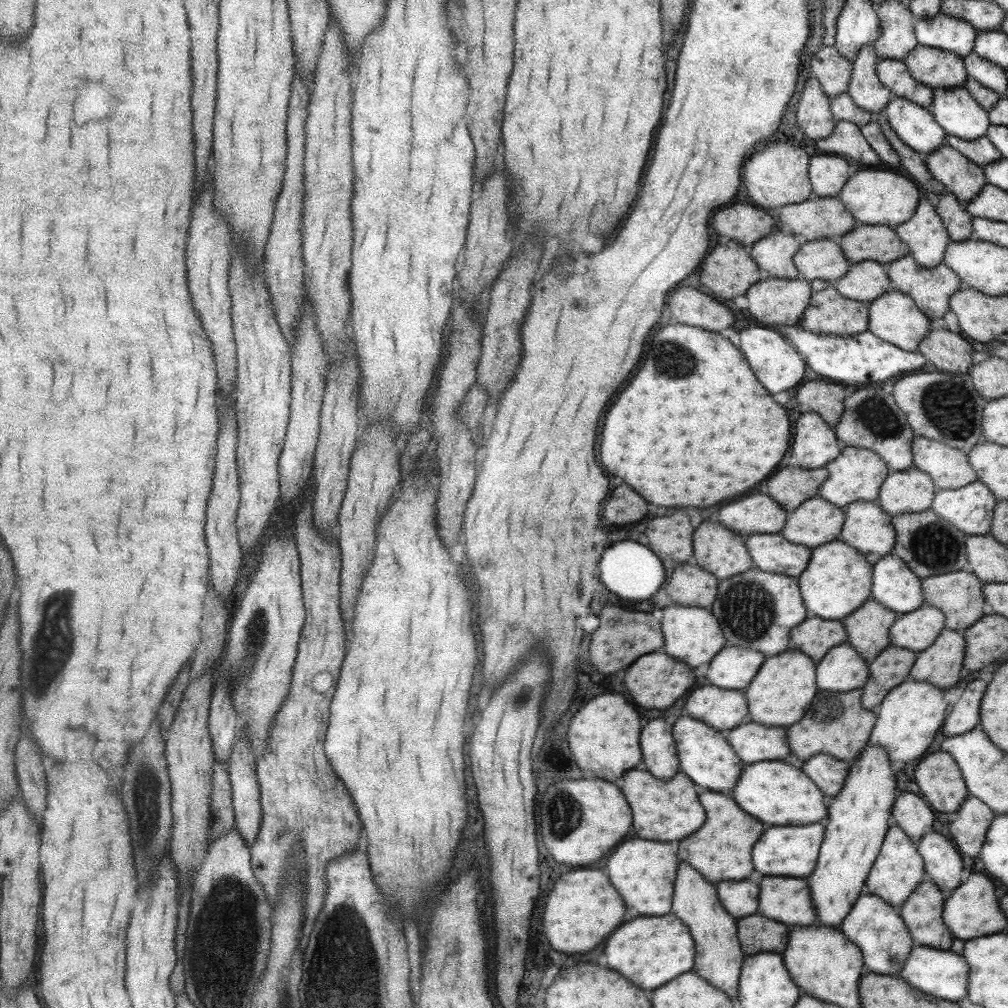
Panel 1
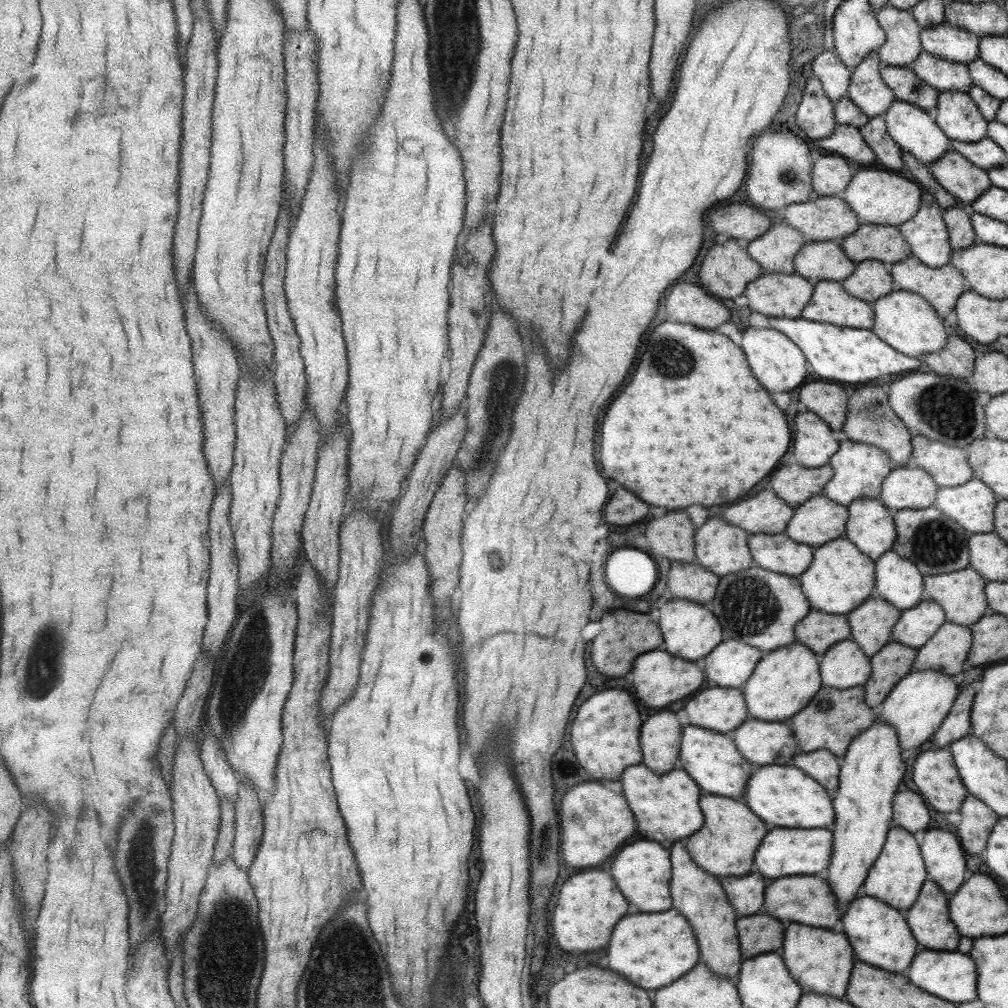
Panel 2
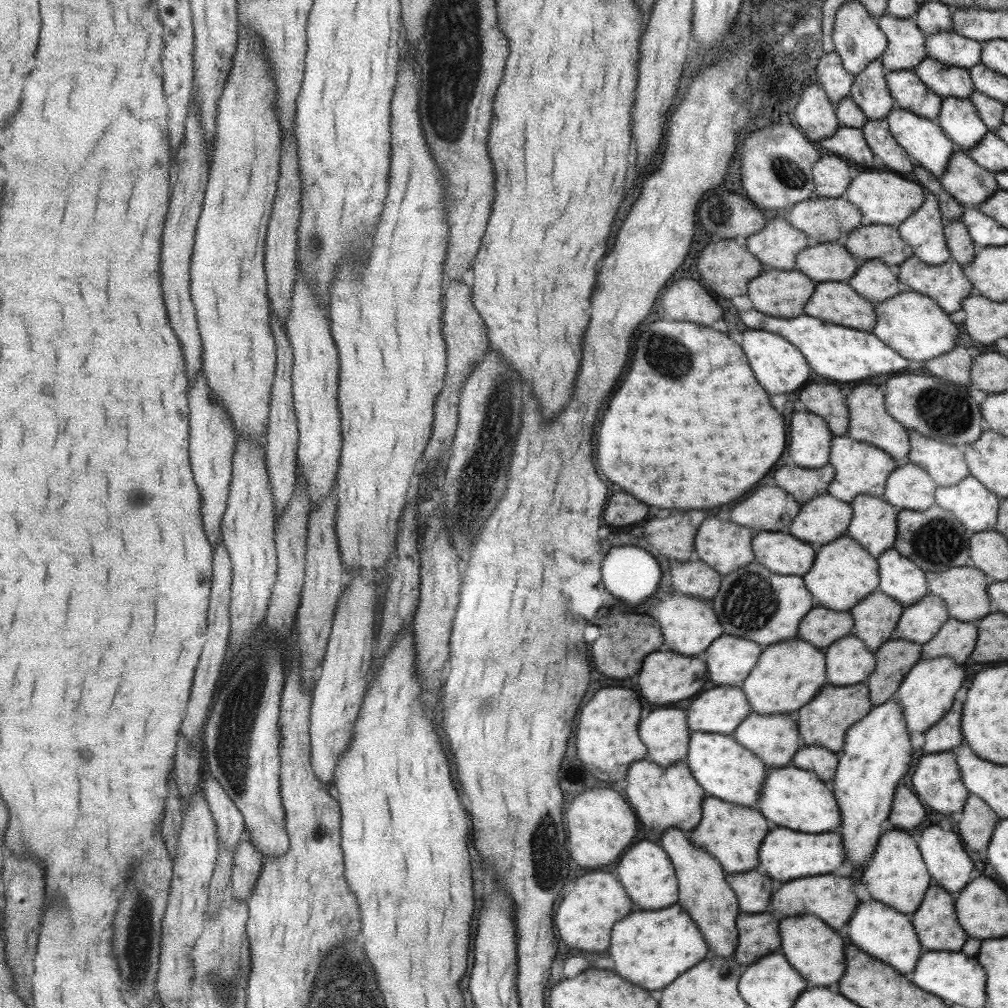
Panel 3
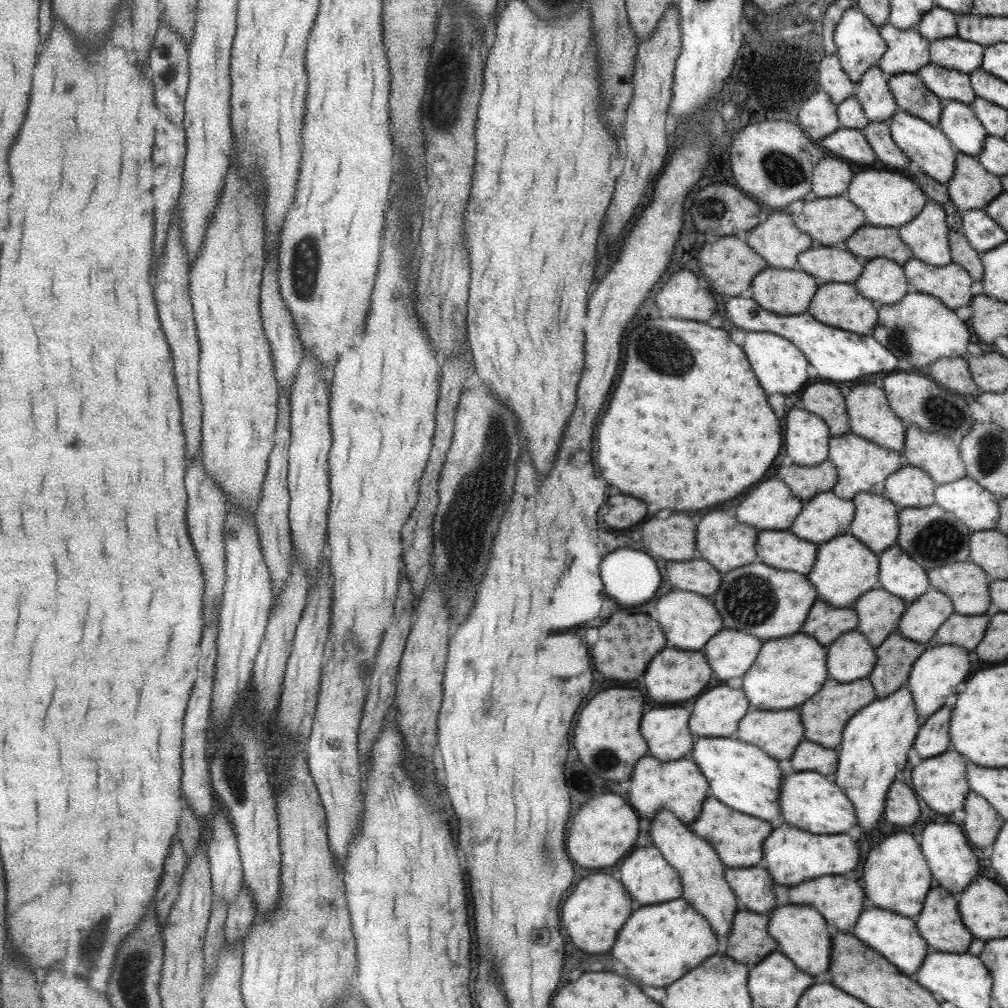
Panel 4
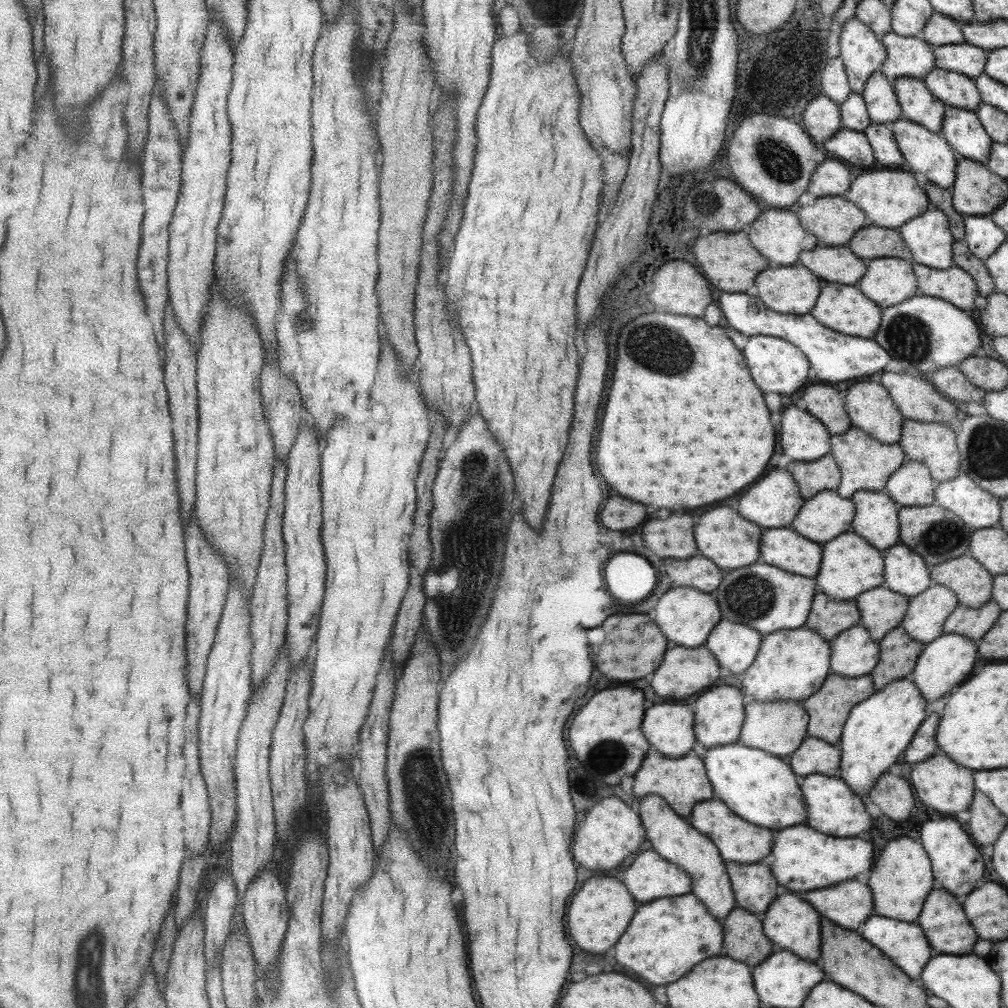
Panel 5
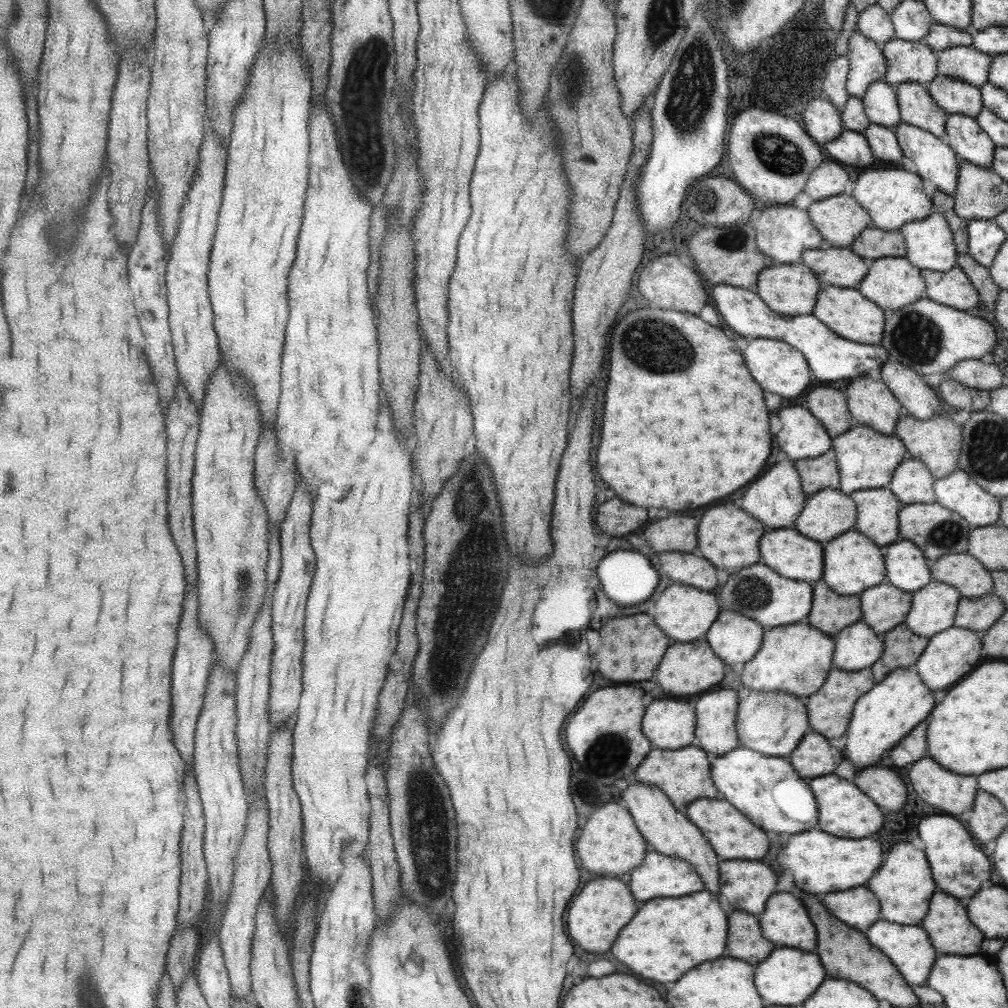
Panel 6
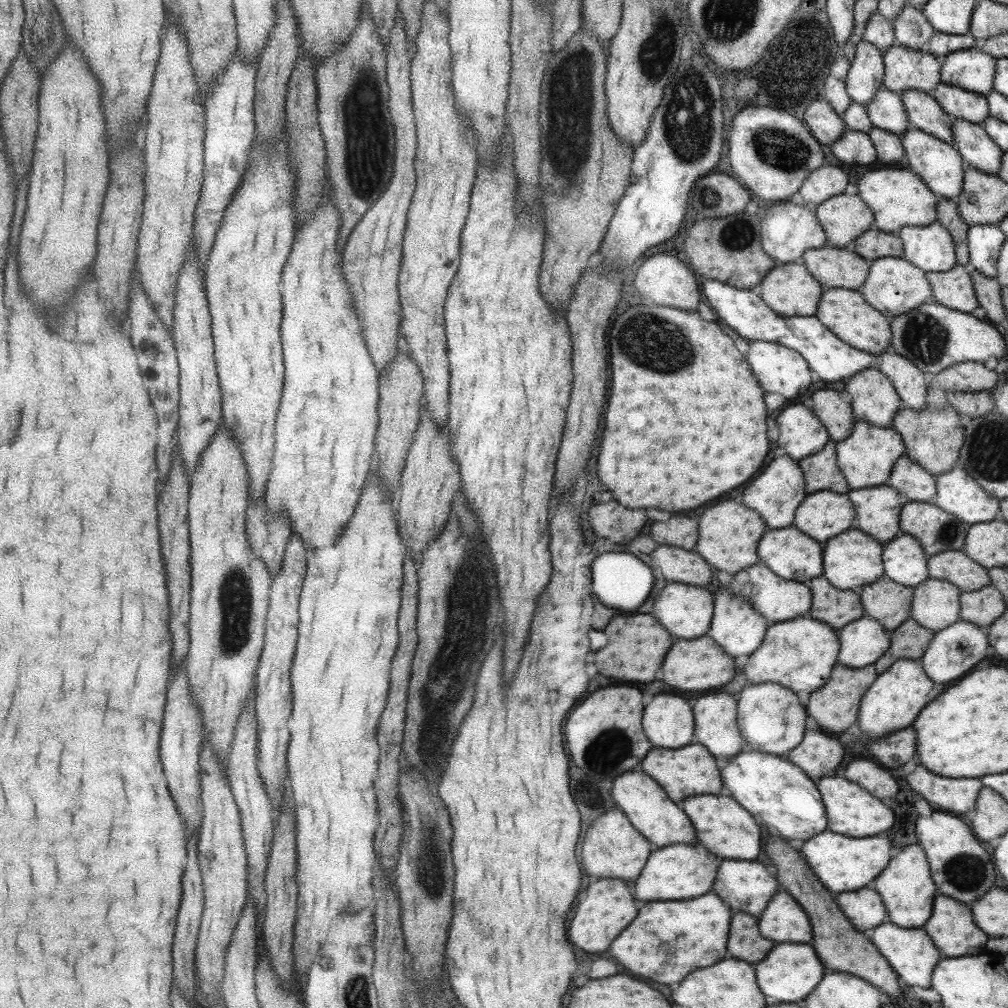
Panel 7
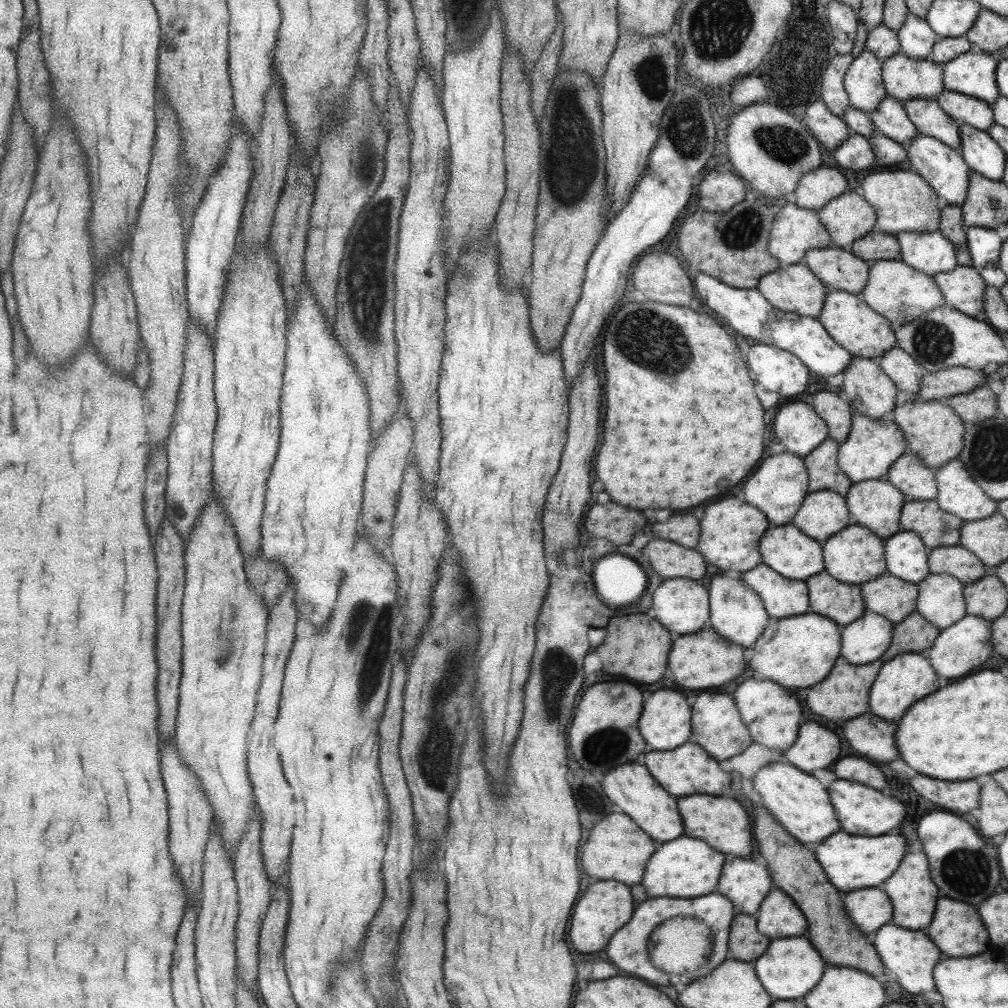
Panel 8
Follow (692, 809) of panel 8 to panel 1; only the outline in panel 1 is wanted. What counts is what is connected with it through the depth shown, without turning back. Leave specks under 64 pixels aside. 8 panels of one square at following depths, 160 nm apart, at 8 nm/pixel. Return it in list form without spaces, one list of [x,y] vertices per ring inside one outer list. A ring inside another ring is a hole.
[[[705,790],[699,794],[699,802],[705,808],[705,824],[689,838],[679,842],[679,860],[687,860],[699,874],[711,882],[735,881],[747,878],[751,868],[751,848],[763,832],[763,824],[735,806],[735,802],[723,794]]]

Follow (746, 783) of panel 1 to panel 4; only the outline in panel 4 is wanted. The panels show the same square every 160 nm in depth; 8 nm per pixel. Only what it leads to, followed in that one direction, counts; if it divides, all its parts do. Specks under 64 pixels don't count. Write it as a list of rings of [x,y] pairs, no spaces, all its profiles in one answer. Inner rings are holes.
[[[803,770],[784,776],[779,806],[785,822],[811,834],[841,834],[855,826],[855,810],[847,796],[834,782],[815,771]]]

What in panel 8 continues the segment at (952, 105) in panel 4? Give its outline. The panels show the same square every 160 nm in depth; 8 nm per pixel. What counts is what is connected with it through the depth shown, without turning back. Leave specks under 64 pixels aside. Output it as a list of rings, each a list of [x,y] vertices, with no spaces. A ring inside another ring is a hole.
[[[967,124],[959,127],[961,152],[963,160],[971,171],[978,172],[989,180],[1000,181],[1006,154],[987,134],[987,131],[977,130]]]

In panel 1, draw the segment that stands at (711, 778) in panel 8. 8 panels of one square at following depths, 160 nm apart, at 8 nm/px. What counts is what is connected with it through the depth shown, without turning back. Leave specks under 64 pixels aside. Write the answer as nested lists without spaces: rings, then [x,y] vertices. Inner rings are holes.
[[[629,770],[623,776],[621,792],[633,810],[633,830],[639,838],[657,842],[683,840],[705,822],[705,812],[697,802],[693,782],[680,770],[670,779],[653,778],[646,770]]]

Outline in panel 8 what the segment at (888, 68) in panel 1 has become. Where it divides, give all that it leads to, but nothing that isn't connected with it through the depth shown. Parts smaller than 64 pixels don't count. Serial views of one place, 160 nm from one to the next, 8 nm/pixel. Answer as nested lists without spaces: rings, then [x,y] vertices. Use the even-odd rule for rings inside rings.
[[[911,98],[903,101],[902,105],[919,134],[932,136],[961,152],[960,124],[943,112],[936,99]]]

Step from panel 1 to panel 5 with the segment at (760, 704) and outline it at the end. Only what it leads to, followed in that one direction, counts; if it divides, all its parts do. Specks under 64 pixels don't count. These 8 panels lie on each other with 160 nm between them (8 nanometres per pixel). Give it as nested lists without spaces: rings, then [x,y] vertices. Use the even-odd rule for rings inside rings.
[[[805,626],[762,635],[753,662],[741,675],[743,695],[757,702],[803,702],[819,690],[830,674],[830,650],[829,641]]]

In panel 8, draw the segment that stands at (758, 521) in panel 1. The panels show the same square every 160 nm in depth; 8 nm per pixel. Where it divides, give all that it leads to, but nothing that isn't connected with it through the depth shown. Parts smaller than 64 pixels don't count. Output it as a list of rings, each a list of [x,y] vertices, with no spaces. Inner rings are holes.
[[[779,452],[779,454],[765,458],[763,462],[759,462],[755,472],[743,484],[745,502],[755,506],[757,510],[761,510],[771,526],[773,524],[781,526],[781,524],[791,522],[793,515],[808,493],[808,472],[804,460],[790,452]]]

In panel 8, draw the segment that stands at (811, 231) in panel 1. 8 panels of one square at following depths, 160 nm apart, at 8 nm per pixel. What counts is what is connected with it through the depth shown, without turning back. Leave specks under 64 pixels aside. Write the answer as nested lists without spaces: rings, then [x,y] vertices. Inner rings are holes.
[[[845,191],[817,212],[819,221],[830,236],[830,244],[850,251],[858,237],[873,231],[876,211],[860,192]]]

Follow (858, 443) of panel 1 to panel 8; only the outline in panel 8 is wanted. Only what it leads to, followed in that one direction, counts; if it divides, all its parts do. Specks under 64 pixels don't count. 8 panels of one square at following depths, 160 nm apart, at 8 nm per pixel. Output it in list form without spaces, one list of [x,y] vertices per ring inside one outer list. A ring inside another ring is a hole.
[[[851,357],[848,365],[842,370],[842,385],[837,390],[842,390],[853,412],[868,416],[872,419],[881,419],[890,416],[895,406],[895,394],[897,394],[897,387],[893,381],[880,369],[880,366],[875,364],[870,358]]]

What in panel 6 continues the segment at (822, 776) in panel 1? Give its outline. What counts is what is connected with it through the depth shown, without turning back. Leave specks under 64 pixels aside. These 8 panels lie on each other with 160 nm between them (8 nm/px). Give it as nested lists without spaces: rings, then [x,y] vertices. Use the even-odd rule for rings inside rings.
[[[815,731],[805,734],[795,750],[787,756],[789,764],[806,782],[817,776],[831,774],[843,758],[843,752],[830,746],[827,738]]]

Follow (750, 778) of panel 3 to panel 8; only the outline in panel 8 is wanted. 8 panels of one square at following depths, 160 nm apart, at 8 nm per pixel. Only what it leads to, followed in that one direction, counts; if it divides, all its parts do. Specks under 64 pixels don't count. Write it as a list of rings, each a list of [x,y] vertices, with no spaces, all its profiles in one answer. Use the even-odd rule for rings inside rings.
[[[785,760],[772,762],[761,770],[756,770],[752,775],[752,790],[753,801],[759,800],[763,808],[771,813],[793,838],[807,846],[807,850],[815,850],[819,842],[823,842],[827,836],[841,828],[825,786],[821,786],[811,773],[803,772]]]

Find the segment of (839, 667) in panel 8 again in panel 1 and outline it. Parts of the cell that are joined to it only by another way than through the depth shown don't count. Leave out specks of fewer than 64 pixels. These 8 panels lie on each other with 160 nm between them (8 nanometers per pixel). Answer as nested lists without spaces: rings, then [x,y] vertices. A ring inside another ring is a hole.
[[[849,689],[847,692],[818,690],[805,714],[795,724],[785,728],[790,754],[802,761],[817,752],[842,761],[854,760],[868,743],[876,721],[875,710],[861,706],[861,693],[861,689]]]

